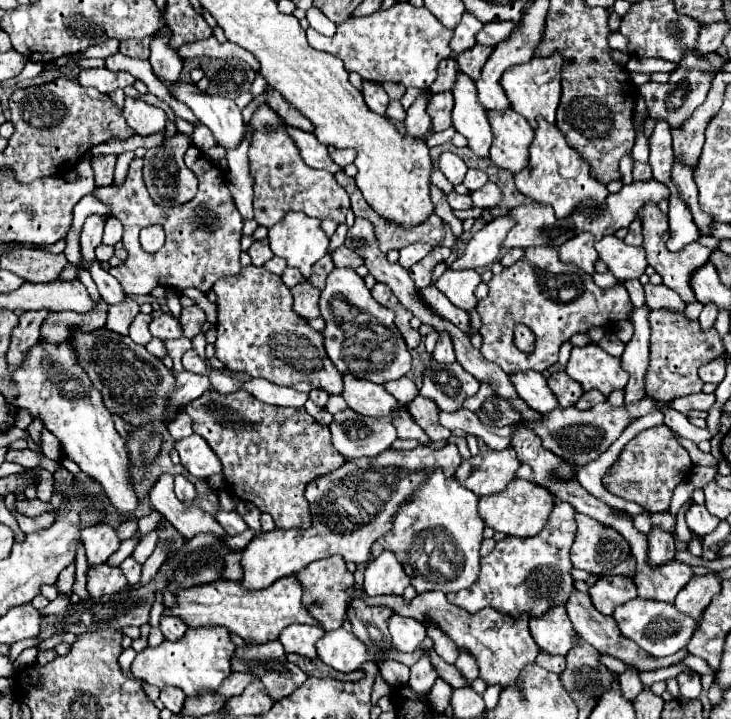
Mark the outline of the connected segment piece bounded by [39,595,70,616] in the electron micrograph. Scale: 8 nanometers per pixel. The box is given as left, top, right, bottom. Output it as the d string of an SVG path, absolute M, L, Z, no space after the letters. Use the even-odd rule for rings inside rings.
M58 595L58 597L51 601L43 610L39 611L41 615L55 615L57 613L64 613L70 605L70 597Z

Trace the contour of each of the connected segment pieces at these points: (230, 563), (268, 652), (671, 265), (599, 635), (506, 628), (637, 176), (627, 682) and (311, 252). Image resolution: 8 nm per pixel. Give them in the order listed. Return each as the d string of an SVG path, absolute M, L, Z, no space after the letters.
M241 553L227 555L227 557L225 557L225 561L227 561L225 579L231 579L231 581L239 581L239 579L241 579L241 565L239 565L239 559L241 559Z
M279 641L273 643L247 643L247 647L237 647L231 661L233 671L251 671L261 677L269 697L279 701L291 695L301 683L307 681L307 675L293 663L287 661L287 653Z
M649 203L645 205L641 211L639 211L639 217L643 219L643 249L647 251L647 261L649 265L661 275L663 283L667 287L671 287L673 291L679 293L679 297L685 301L685 303L695 303L695 295L693 295L693 289L689 285L689 279L693 277L693 271L697 271L697 267L703 267L703 263L709 261L709 249L699 245L699 243L691 243L691 245L685 245L681 251L677 253L671 253L667 249L667 241L671 237L671 231L669 231L669 223L667 223L667 215L663 215L659 211L659 207L655 203Z
M573 591L571 597L569 597L569 603L567 603L567 615L569 619L573 621L573 627L575 631L587 641L591 643L599 653L605 653L605 655L613 655L615 659L621 659L623 663L633 663L633 667L637 667L639 671L655 671L655 669L661 669L661 667L671 667L675 663L681 663L689 651L677 651L675 655L669 655L669 657L663 657L663 659L653 659L653 655L647 655L645 651L641 651L641 647L637 647L633 641L625 639L615 623L613 617L607 617L607 615L601 615L587 593L581 593L581 591Z
M351 587L349 589L349 601L351 599L363 599L365 603L369 603L371 607L375 605L387 605L389 609L393 609L395 615L401 617L413 617L417 621L421 621L425 627L435 627L439 631L443 631L455 645L459 651L465 651L469 655L475 657L477 665L479 665L479 677L487 683L487 685L501 685L503 689L517 683L521 671L535 661L535 657L539 655L539 647L533 641L527 621L529 617L521 617L521 619L513 619L509 615L503 615L491 607L479 611L479 613L467 613L455 605L451 605L445 597L445 593L421 593L417 595L413 601L405 601L401 595L381 595L381 597L369 597L363 593L363 589Z
M635 163L633 167L633 181L649 181L651 175L651 167L649 163Z
M633 667L625 675L619 677L619 685L621 685L621 693L625 693L625 697L631 701L643 691L643 683L639 681L637 669L633 669Z
M289 211L269 229L269 243L277 257L283 257L289 267L301 269L307 279L313 263L327 253L329 239L321 229L321 219Z

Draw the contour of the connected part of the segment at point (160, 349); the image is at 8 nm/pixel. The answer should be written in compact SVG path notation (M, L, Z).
M153 337L147 345L147 351L151 353L151 355L157 355L159 359L163 359L163 357L167 357L167 349L165 349L165 343L161 341L161 339L157 339L157 337Z

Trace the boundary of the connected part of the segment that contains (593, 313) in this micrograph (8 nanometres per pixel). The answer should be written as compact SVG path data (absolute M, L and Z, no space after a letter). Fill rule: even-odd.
M531 247L523 259L513 267L503 269L489 281L489 295L477 303L477 311L483 319L479 333L483 335L481 355L497 363L505 373L513 371L545 371L557 363L559 347L575 333L585 333L591 325L605 331L615 329L621 321L629 319L633 303L623 283L601 289L593 283L591 275L583 273L575 265L559 261L553 247ZM515 325L527 325L535 335L533 353L523 353L515 345Z

